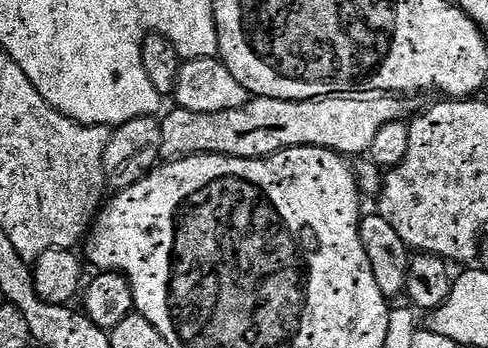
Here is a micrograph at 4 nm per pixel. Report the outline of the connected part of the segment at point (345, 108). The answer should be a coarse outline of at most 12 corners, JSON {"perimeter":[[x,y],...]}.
{"perimeter":[[406,96],[256,97],[175,107],[162,156],[272,157],[312,145],[355,159]]}

